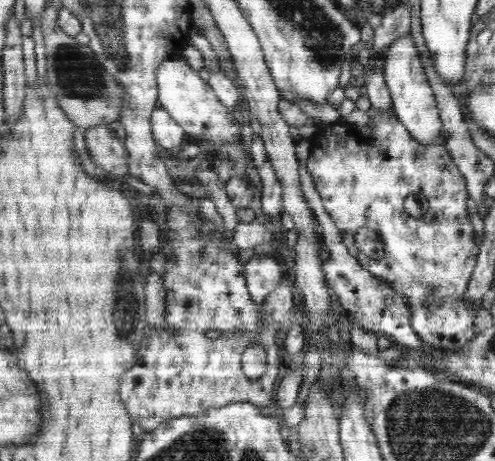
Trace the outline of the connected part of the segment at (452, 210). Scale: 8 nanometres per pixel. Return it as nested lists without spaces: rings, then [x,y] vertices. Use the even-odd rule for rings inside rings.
[[[374,108],[367,110],[370,122],[366,126],[351,125],[339,121],[330,127],[317,125],[317,131],[312,136],[311,153],[307,159],[306,168],[313,176],[316,190],[322,199],[324,210],[337,224],[343,245],[353,256],[374,276],[384,278],[396,293],[410,296],[412,304],[411,328],[419,340],[422,340],[424,353],[435,356],[435,362],[448,356],[449,352],[461,350],[470,340],[474,340],[473,327],[477,314],[474,304],[462,296],[468,292],[469,280],[477,263],[479,246],[474,238],[474,227],[468,213],[467,184],[465,177],[458,172],[452,157],[444,144],[424,145],[410,136],[406,127],[397,119],[395,113],[384,113]],[[410,194],[424,194],[428,200],[428,210],[420,218],[412,218],[404,211],[403,202]],[[359,228],[373,228],[384,245],[382,260],[372,260],[366,256],[354,242],[354,236]]]

